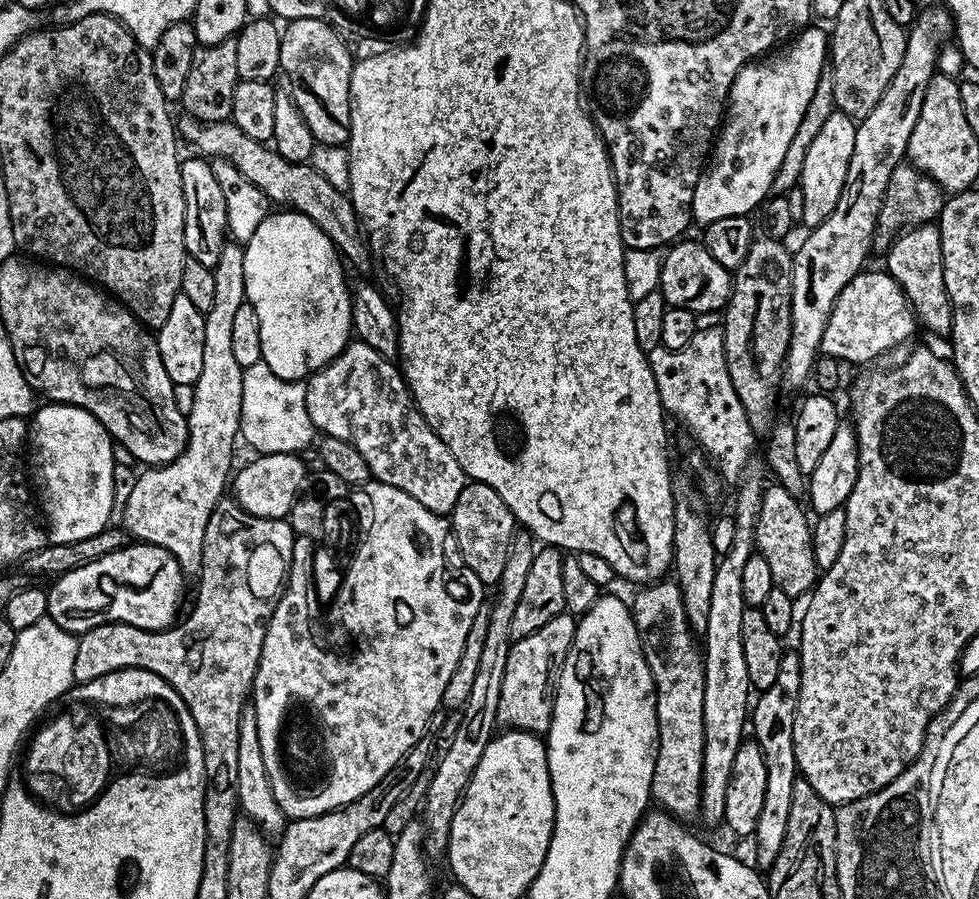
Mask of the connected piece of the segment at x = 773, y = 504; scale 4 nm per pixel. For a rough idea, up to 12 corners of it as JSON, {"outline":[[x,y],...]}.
{"outline":[[760,494],[755,551],[775,587],[804,598],[818,579],[805,505]]}

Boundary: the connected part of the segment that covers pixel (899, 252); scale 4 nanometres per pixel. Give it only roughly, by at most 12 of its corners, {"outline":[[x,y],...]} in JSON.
{"outline":[[939,227],[900,232],[886,271],[917,321],[952,331]]}

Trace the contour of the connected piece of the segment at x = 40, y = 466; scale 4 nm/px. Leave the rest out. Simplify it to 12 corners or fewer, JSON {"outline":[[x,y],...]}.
{"outline":[[72,404],[35,409],[26,448],[47,539],[109,527],[114,441]]}

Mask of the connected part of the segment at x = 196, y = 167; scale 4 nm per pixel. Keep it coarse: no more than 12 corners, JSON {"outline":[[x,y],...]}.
{"outline":[[204,158],[180,161],[187,259],[213,268],[226,194]]}

